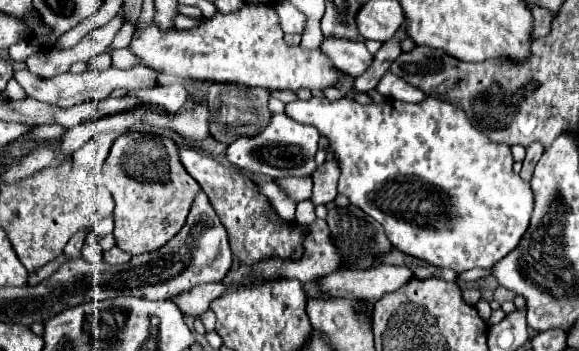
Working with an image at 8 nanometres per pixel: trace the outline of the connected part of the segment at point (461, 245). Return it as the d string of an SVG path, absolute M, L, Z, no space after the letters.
M312 96L310 100L288 102L286 114L300 124L316 126L318 132L328 138L328 154L334 156L340 168L338 192L346 194L352 204L378 220L400 252L438 268L452 268L454 272L492 268L518 246L528 228L532 190L528 182L514 174L510 146L490 142L468 122L466 114L450 102L428 96L418 104L400 100L360 104L350 98L330 102L324 96Z

